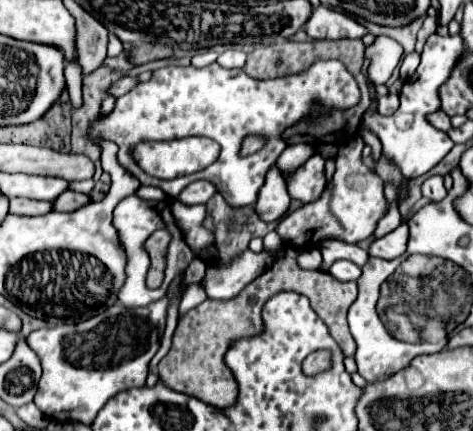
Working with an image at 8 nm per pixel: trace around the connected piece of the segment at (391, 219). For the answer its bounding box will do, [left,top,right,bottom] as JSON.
[373,185,401,237]

